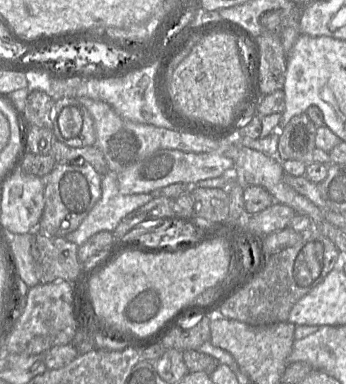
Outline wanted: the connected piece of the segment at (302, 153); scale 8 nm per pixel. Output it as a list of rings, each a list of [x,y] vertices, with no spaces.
[[[305,113],[291,118],[278,140],[280,162],[296,160],[306,165],[313,163],[316,130],[317,126]]]

